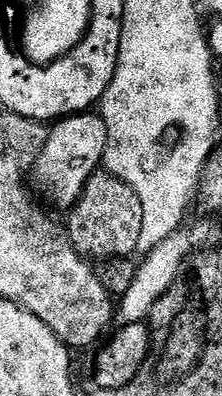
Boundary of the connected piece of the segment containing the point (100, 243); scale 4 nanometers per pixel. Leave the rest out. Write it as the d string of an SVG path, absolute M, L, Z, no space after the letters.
M106 170L94 172L83 190L83 197L69 212L73 246L95 262L106 262L112 256L134 257L141 238L142 210L141 199L123 180Z

